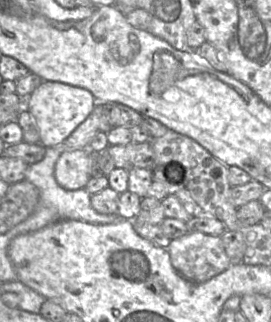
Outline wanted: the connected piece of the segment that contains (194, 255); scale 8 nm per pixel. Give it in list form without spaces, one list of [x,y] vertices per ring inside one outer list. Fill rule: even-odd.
[[[188,232],[171,240],[166,249],[173,268],[196,284],[210,280],[231,265],[220,236]]]

